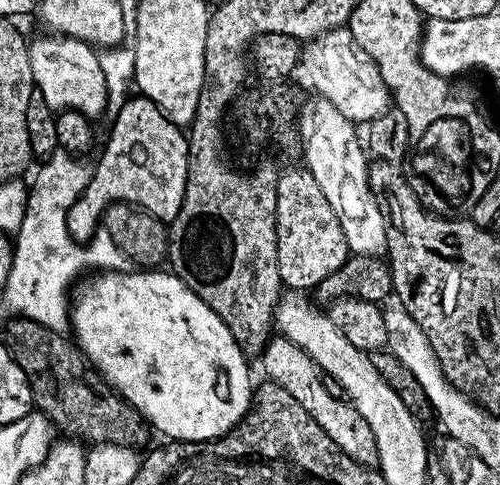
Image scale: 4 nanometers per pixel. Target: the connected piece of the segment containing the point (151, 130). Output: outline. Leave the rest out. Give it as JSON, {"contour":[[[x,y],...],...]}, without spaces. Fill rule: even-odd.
{"contour":[[[142,95],[134,96],[126,98],[116,110],[115,121],[107,143],[97,165],[94,164],[89,183],[85,186],[84,193],[72,203],[71,209],[68,210],[68,233],[77,244],[86,244],[89,241],[100,224],[105,208],[113,203],[130,203],[164,223],[173,222],[178,216],[179,209],[182,208],[189,168],[188,136],[182,128],[175,126],[150,98]]]}

